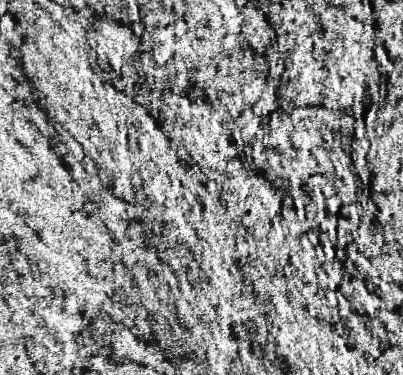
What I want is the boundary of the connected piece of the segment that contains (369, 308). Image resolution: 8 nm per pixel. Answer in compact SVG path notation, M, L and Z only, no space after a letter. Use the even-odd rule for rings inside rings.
M355 277L347 279L347 281L339 287L339 291L343 293L343 297L345 297L345 301L349 303L349 307L351 307L353 311L357 311L357 313L375 315L375 311L381 307L381 301L379 301L373 293L369 293L369 291L365 289L363 281L359 281L359 279L355 279Z

